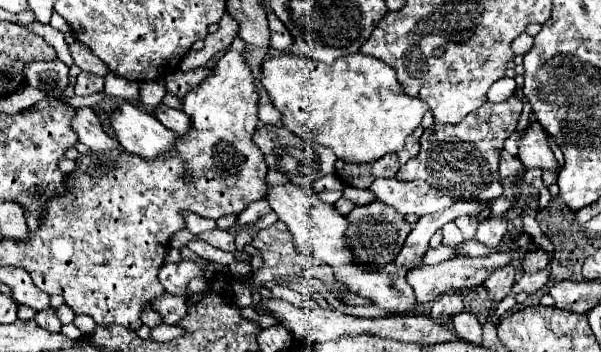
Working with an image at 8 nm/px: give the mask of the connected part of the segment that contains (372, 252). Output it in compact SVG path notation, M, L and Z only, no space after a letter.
M372 201L368 205L354 207L346 219L350 221L348 245L354 247L354 255L360 257L360 263L382 265L382 263L394 261L394 257L400 251L406 235L410 233L410 223L404 221L404 217L400 213L392 211L392 207L388 207L380 201Z

